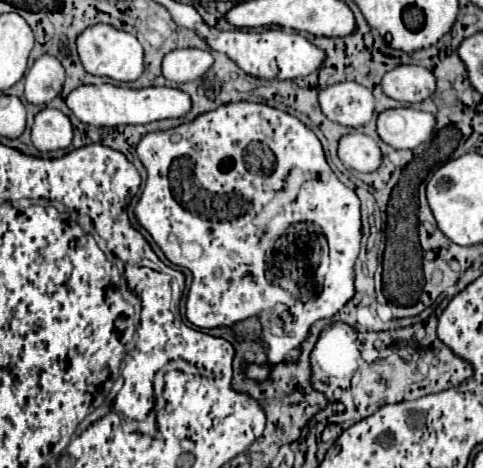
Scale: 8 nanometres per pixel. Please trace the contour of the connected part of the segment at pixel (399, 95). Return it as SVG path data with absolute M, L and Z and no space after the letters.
M414 64L396 66L382 78L382 90L386 96L400 102L422 102L436 88L436 78L430 70Z

